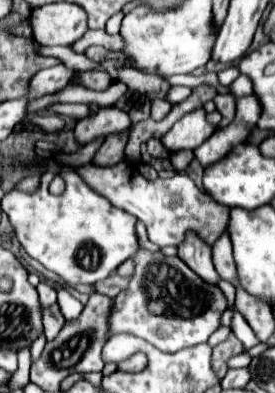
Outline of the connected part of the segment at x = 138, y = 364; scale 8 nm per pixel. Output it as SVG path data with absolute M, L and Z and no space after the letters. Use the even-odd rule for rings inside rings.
M135 353L135 355L131 355L129 359L125 359L125 361L121 361L119 365L133 365L133 371L137 373L141 373L143 369L145 369L145 365L147 365L147 355L145 353Z

